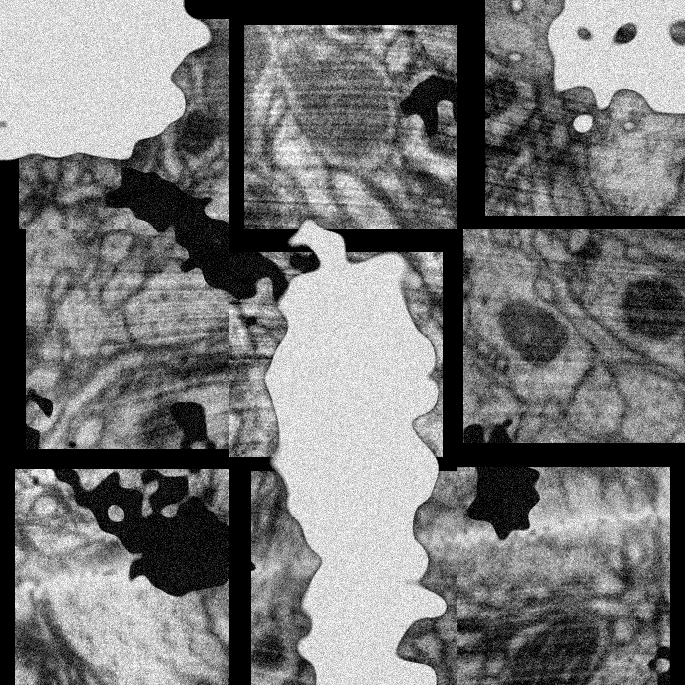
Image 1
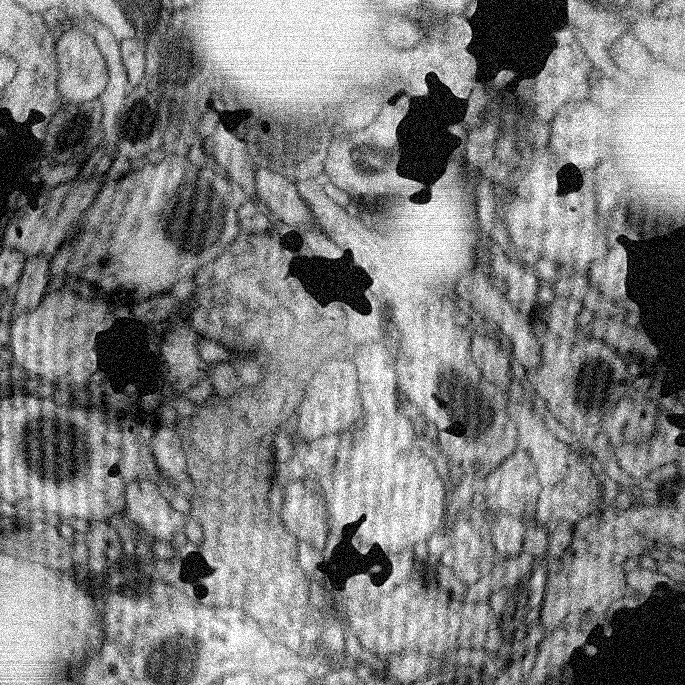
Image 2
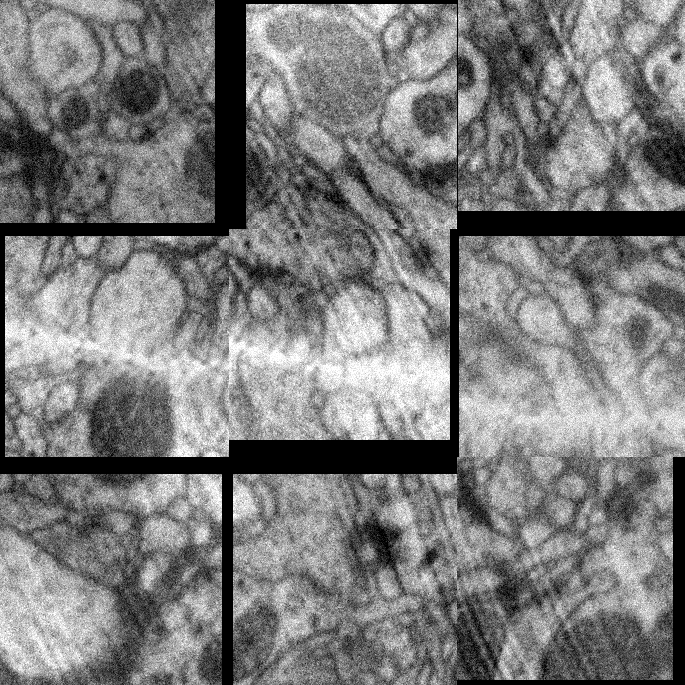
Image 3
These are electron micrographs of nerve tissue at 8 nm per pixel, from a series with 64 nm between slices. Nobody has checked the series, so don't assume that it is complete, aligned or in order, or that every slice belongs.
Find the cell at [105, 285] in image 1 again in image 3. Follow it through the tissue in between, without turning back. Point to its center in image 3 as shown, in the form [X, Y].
[116, 247]

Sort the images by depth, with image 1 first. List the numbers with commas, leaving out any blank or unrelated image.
1, 2, 3

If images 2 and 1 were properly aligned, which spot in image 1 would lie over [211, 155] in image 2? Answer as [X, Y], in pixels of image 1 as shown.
[271, 156]

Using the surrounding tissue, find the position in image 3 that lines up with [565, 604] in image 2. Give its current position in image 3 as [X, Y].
[602, 564]

